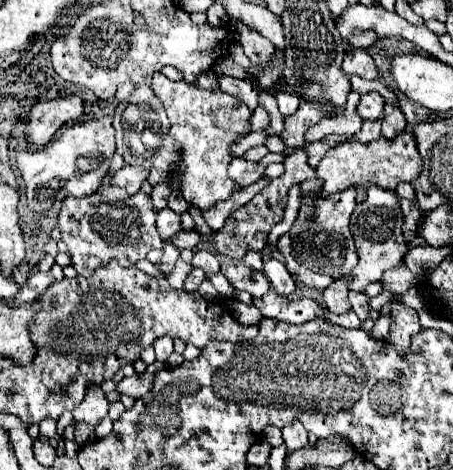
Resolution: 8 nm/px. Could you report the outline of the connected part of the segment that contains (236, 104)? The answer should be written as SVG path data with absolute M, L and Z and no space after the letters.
M160 71L152 75L152 91L164 103L168 119L172 123L170 137L176 139L182 149L182 173L178 175L178 191L190 205L198 209L208 209L216 201L230 199L236 191L242 189L228 177L228 163L232 161L230 145L248 135L252 117L248 105L238 97L228 95L226 91L202 89L196 85L188 85L186 81L174 83Z

